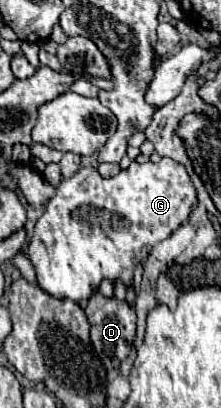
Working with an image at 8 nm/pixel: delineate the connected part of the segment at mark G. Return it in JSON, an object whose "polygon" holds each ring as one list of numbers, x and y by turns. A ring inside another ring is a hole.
{"polygon":[[163,157,159,163,131,161,129,169,119,171,109,179,103,179,93,167,79,169,73,177,63,179,57,185,57,193,47,203,45,215,41,215,41,219,37,221,33,237,29,241,27,257,37,273,39,287,57,299,71,299,75,303,87,301,105,277,111,281,121,279,129,287,137,261,145,259,157,243,167,239,183,223,183,219,187,221,195,201,195,189,185,167,169,157]]}

